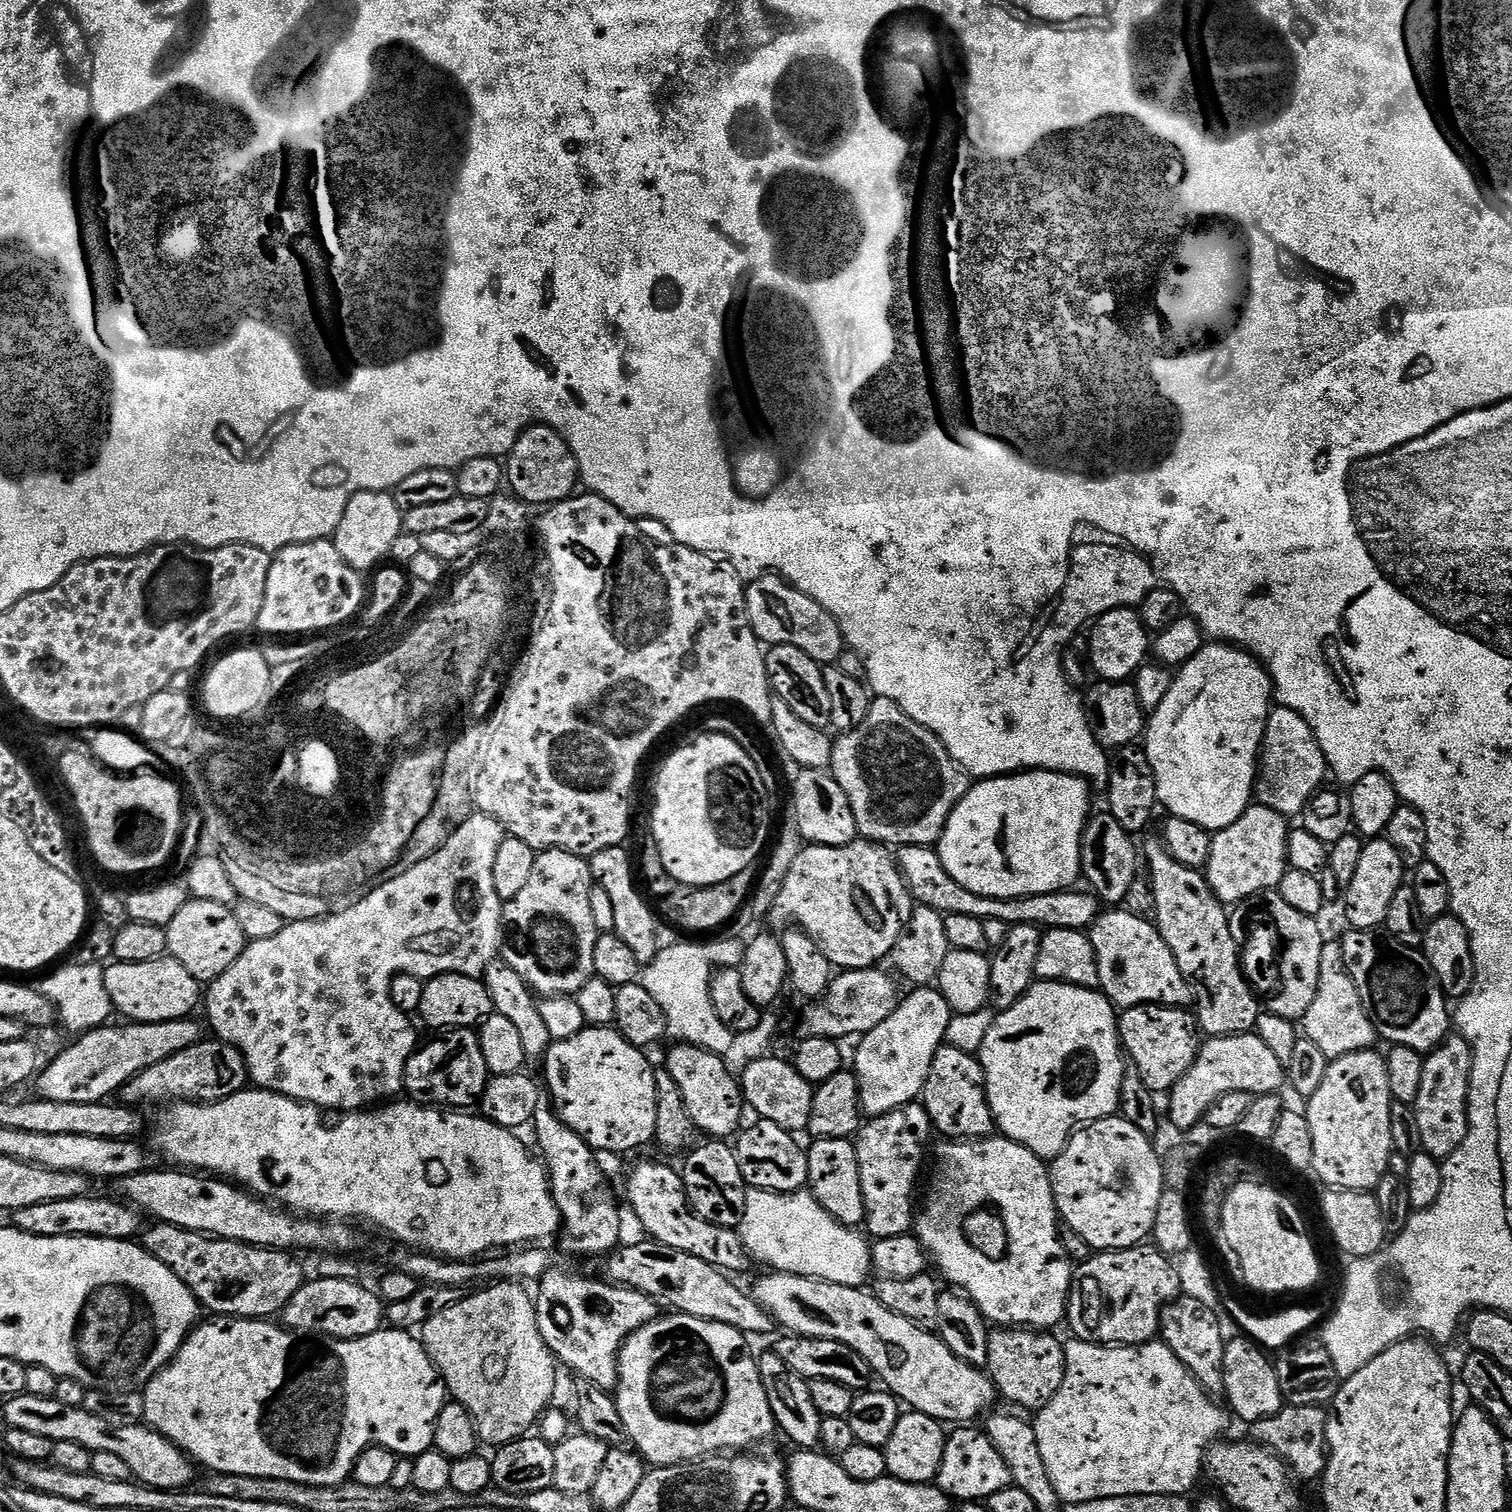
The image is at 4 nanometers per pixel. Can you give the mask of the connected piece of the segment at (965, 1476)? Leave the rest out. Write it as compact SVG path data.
M960 1426L955 1429L956 1433L948 1436L948 1441L942 1454L942 1466L938 1470L935 1478L936 1487L942 1489L944 1493L953 1501L959 1502L986 1502L990 1494L998 1494L998 1490L1006 1490L1013 1487L1012 1471L1002 1458L1002 1454L994 1446L994 1442L988 1437L987 1431L976 1429L976 1426Z

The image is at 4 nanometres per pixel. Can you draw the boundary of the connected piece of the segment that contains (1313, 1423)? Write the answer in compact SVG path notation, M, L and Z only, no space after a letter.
M1292 1402L1278 1414L1251 1424L1250 1432L1255 1443L1265 1445L1269 1452L1275 1452L1284 1461L1297 1481L1319 1481L1328 1465L1327 1425L1328 1412L1323 1407L1298 1406Z

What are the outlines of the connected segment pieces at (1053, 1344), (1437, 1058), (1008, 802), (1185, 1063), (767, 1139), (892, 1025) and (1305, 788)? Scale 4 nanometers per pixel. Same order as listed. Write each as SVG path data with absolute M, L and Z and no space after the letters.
M997 1327L988 1333L988 1363L986 1371L992 1378L992 1385L1001 1397L1004 1396L1012 1404L1020 1408L1039 1410L1044 1408L1058 1394L1058 1386L1062 1386L1062 1378L1066 1374L1066 1358L1064 1357L1064 1344L1056 1341L1055 1335L1044 1330L1031 1328Z
M1450 1034L1433 1052L1424 1056L1422 1086L1414 1105L1418 1130L1422 1130L1421 1149L1439 1162L1443 1162L1462 1142L1468 1133L1468 1095L1472 1085L1472 1047L1466 1038Z
M1021 770L1011 776L980 778L969 787L966 798L954 806L940 836L938 851L942 866L966 890L990 898L1018 898L1047 892L1062 892L1081 879L1082 834L1093 811L1087 780L1065 772Z
M1139 1004L1133 1008L1123 1009L1119 1013L1120 1043L1127 1059L1133 1060L1138 1066L1142 1081L1155 1094L1167 1093L1190 1070L1196 1061L1202 1043L1202 1033L1198 1021L1191 1011L1182 1008L1169 1008L1167 1004Z
M757 1119L755 1123L748 1129L745 1127L734 1140L738 1170L742 1170L742 1178L749 1188L767 1192L799 1192L807 1189L808 1153L805 1145L800 1145L793 1133L782 1130L782 1126L774 1122Z
M916 986L911 991L886 1022L859 1037L854 1071L860 1081L860 1106L865 1117L881 1116L919 1101L934 1054L949 1039L954 1013L939 987Z
M1273 707L1266 722L1264 741L1260 743L1260 758L1256 769L1255 803L1266 806L1286 818L1293 818L1305 811L1312 797L1321 791L1324 776L1329 775L1322 746L1314 738L1314 730L1298 714L1289 708Z

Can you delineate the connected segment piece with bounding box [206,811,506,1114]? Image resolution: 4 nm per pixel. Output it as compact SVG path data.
M473 811L471 814L465 815L462 826L455 828L451 838L438 851L430 854L430 858L418 862L413 868L405 872L397 871L393 880L385 879L380 882L385 882L385 884L377 883L375 887L361 895L365 896L357 904L352 904L349 908L342 909L341 912L333 911L323 920L311 920L310 922L293 920L285 923L284 928L278 934L274 934L274 938L251 941L244 947L242 954L234 962L234 966L230 966L230 970L226 970L218 979L207 985L208 1024L216 1031L213 1032L215 1039L227 1040L241 1052L246 1058L248 1079L257 1089L265 1092L277 1092L292 1100L298 1100L301 1104L310 1104L312 1107L321 1110L333 1108L336 1114L347 1114L367 1109L369 1106L375 1105L377 1102L387 1101L389 1098L399 1097L396 1095L401 1095L404 1092L406 1062L416 1051L418 1039L416 1040L415 1026L408 1021L411 1019L396 1018L400 1020L392 1020L394 1009L388 993L392 977L397 976L399 972L414 974L425 982L431 980L433 976L442 976L445 972L457 972L463 976L477 978L483 977L484 971L490 966L490 962L501 955L504 942L502 927L504 904L498 890L494 890L494 857L498 854L498 846L502 846L505 839L505 830L497 820L481 812Z

